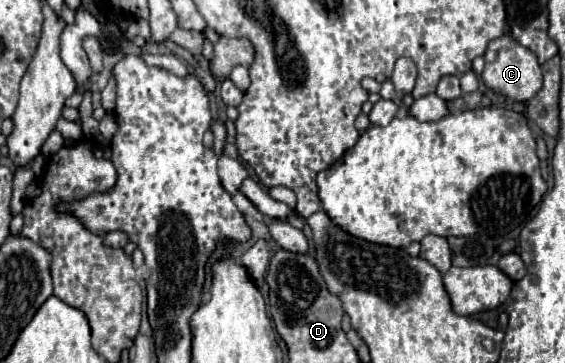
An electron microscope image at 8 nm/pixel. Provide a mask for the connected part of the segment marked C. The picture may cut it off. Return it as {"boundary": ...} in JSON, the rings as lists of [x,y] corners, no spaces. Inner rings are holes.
{"boundary":[[[502,35],[498,39],[492,39],[488,43],[488,49],[484,53],[484,71],[482,71],[482,81],[486,83],[486,87],[490,87],[492,91],[512,99],[512,101],[530,101],[540,89],[542,89],[542,69],[540,63],[536,59],[536,55],[522,47],[514,37],[510,35]]]}

